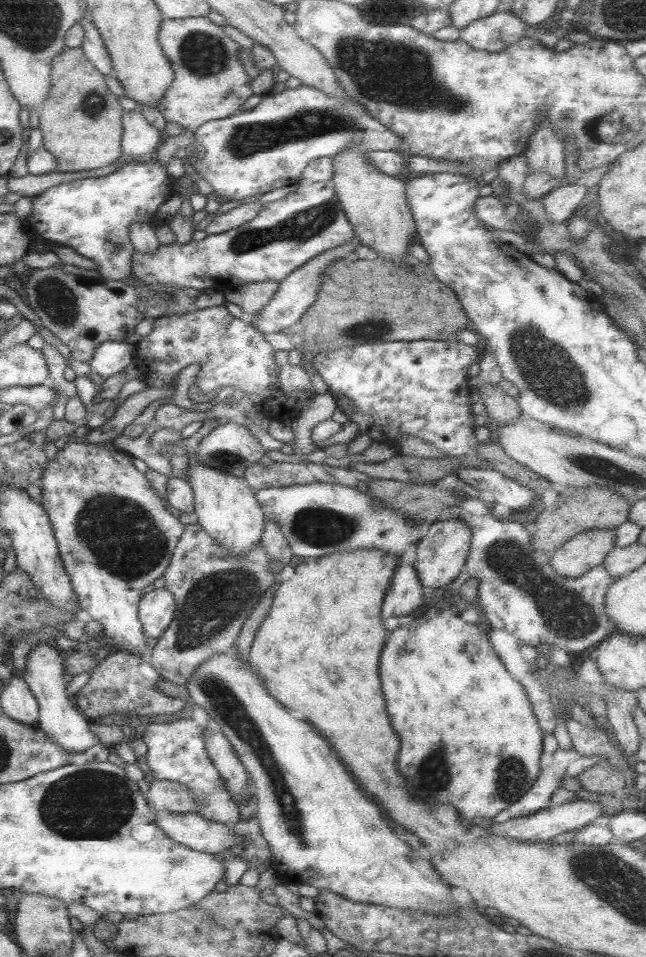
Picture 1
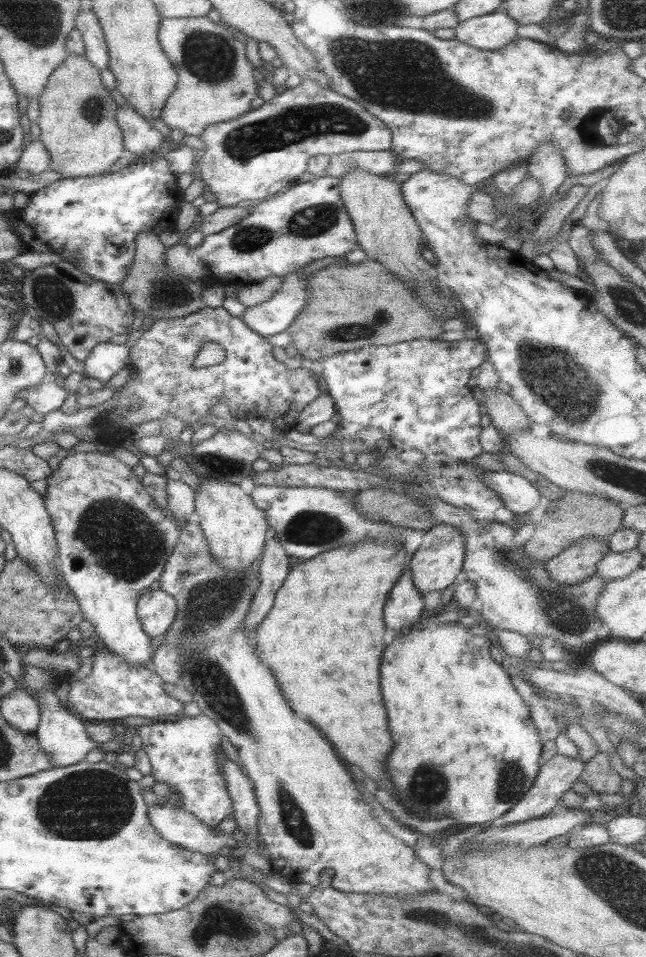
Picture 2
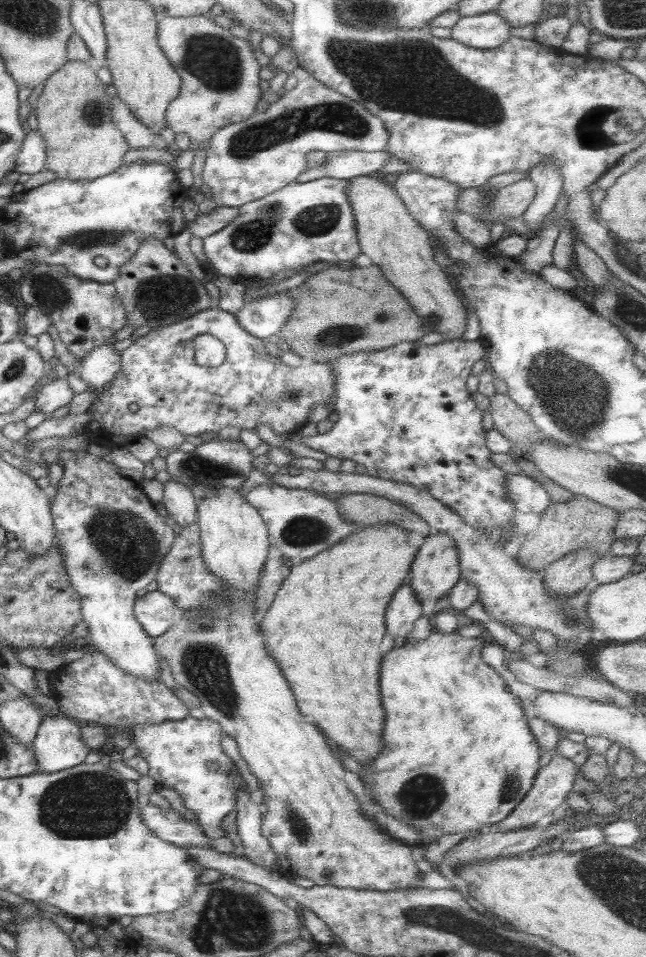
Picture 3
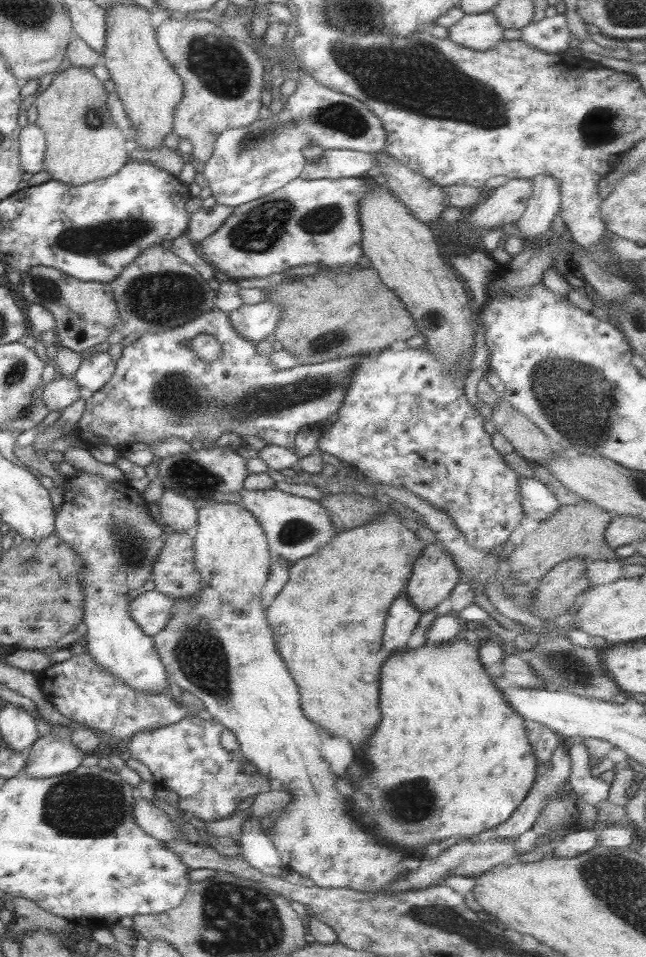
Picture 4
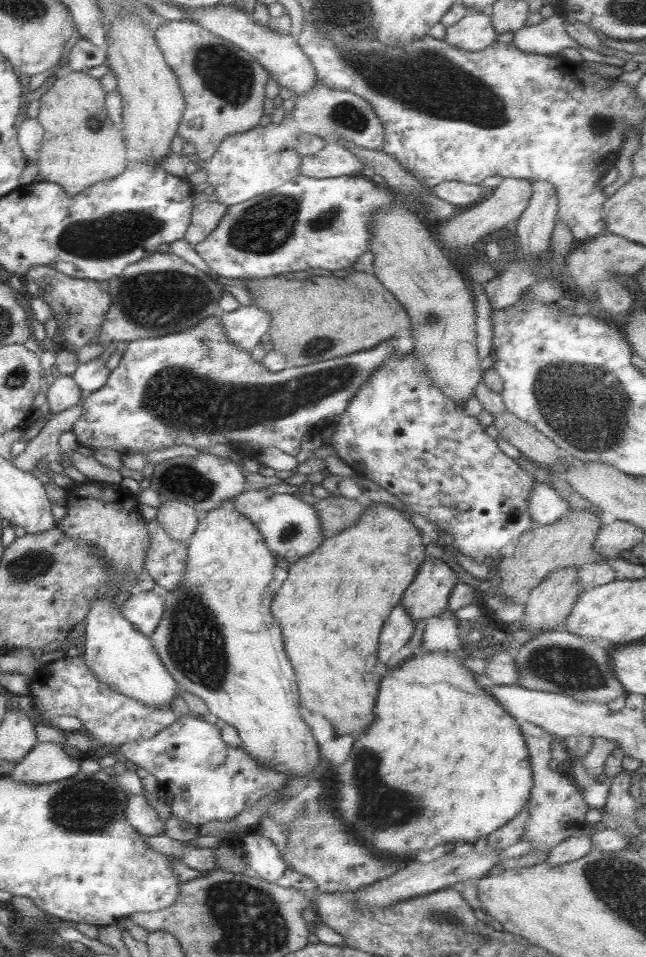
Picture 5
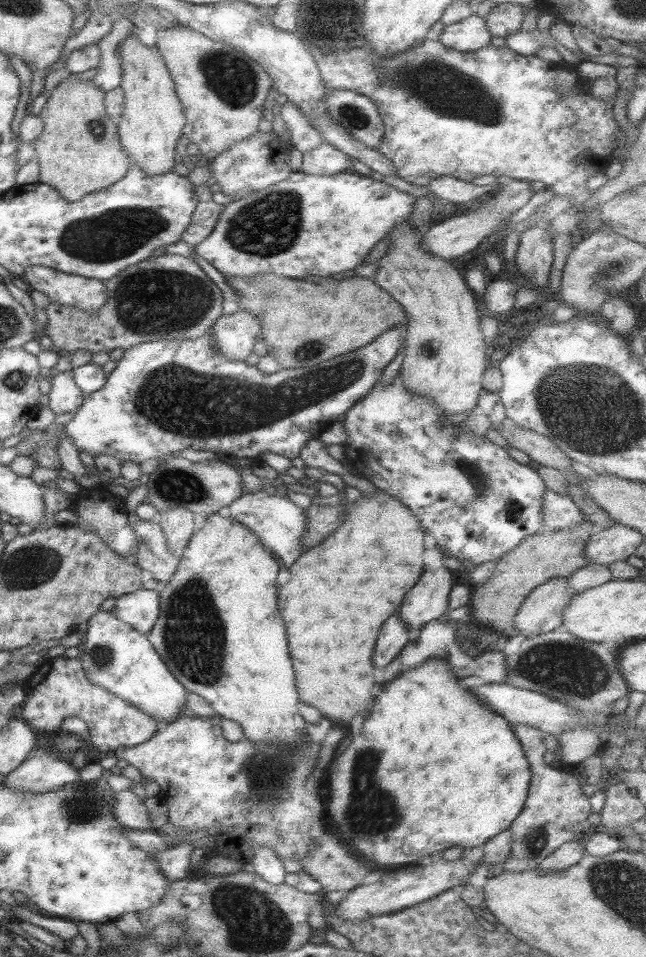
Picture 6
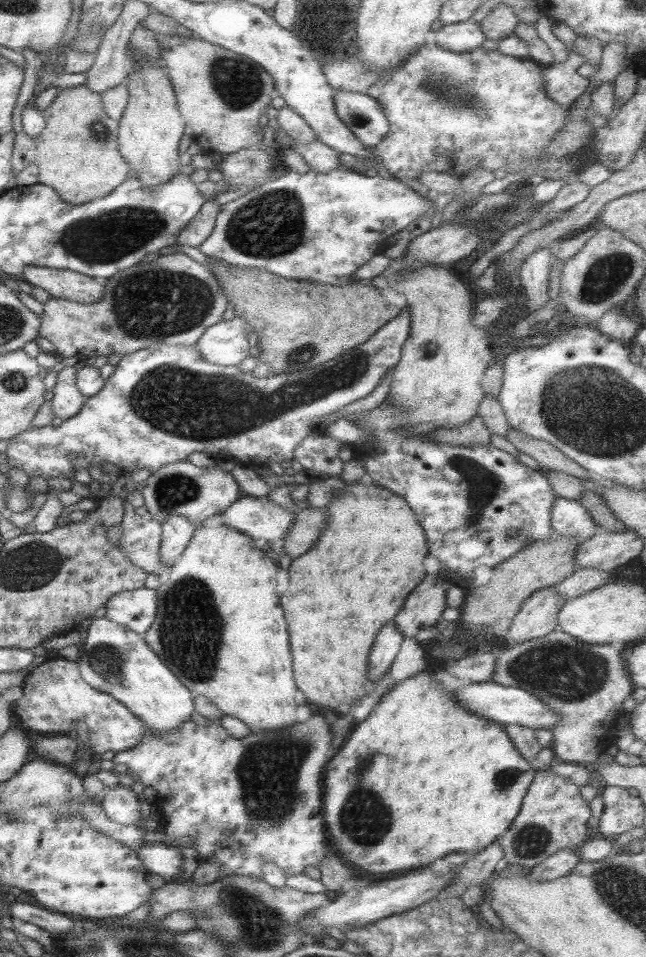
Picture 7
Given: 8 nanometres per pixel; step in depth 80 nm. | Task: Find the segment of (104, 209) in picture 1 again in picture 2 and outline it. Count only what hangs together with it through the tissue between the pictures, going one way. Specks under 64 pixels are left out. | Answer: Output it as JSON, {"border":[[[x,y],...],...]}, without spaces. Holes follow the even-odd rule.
{"border":[[[162,157],[156,159],[142,159],[131,162],[128,166],[117,170],[112,173],[105,173],[104,175],[77,177],[77,178],[61,178],[47,184],[46,187],[39,188],[35,192],[28,195],[28,200],[25,206],[21,209],[11,209],[6,213],[7,224],[12,230],[19,235],[19,241],[21,241],[20,252],[49,252],[53,255],[57,255],[59,260],[65,260],[60,257],[60,254],[69,254],[72,256],[73,265],[78,268],[79,272],[90,276],[93,280],[100,280],[105,284],[119,284],[122,282],[123,277],[126,275],[127,269],[131,264],[131,259],[134,255],[134,241],[137,235],[141,233],[151,233],[159,235],[165,230],[174,231],[174,222],[177,218],[178,208],[182,201],[182,191],[176,184],[176,176],[170,171],[168,162]]]}

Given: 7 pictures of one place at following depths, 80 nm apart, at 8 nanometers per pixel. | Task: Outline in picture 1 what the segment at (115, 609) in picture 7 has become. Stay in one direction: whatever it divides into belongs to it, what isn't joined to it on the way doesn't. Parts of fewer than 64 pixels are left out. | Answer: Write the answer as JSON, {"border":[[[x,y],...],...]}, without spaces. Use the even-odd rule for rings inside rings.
{"border":[[[167,589],[143,593],[137,605],[137,616],[146,638],[157,638],[174,617],[174,598]]]}

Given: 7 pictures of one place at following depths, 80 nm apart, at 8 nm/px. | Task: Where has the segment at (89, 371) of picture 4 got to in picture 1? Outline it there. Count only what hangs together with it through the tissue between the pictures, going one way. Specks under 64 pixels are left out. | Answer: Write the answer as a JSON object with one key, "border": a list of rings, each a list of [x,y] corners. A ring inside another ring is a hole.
{"border":[[[105,341],[98,344],[89,359],[89,368],[102,379],[108,379],[113,374],[122,372],[132,362],[133,341]]]}

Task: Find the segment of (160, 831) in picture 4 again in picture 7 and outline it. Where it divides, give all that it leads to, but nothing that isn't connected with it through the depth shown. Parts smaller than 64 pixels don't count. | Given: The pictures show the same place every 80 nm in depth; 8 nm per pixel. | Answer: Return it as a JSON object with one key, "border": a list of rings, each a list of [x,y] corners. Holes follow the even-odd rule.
{"border":[[[119,784],[113,788],[104,789],[100,796],[100,808],[109,820],[124,825],[143,826],[138,798],[130,788],[124,788]]]}

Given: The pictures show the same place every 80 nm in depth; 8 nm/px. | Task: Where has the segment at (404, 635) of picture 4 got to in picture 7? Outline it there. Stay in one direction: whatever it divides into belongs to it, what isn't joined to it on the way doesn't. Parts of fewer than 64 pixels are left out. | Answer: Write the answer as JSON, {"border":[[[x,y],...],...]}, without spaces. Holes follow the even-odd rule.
{"border":[[[387,622],[379,634],[373,640],[371,652],[369,652],[369,660],[367,660],[367,680],[369,682],[379,682],[383,674],[389,670],[401,641],[403,640],[401,633],[391,624]]]}

